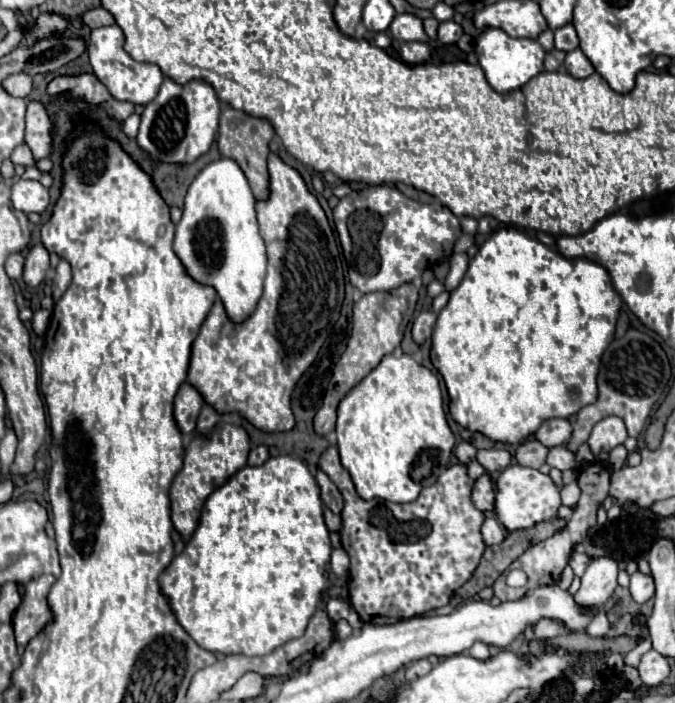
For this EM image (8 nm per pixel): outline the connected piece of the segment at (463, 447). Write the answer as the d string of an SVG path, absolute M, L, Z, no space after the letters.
M460 442L456 446L456 458L462 462L462 464L470 464L476 456L476 448L470 444L470 442Z

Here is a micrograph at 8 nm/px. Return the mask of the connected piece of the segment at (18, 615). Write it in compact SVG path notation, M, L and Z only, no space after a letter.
M40 574L24 586L24 598L12 618L16 642L20 646L26 646L30 638L38 636L54 620L54 614L48 606L48 592L54 582L56 576Z

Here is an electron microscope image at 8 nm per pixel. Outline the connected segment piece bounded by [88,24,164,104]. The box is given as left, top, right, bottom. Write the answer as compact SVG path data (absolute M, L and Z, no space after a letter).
M118 24L92 30L90 44L88 44L88 56L90 56L90 64L94 68L94 74L116 100L128 100L134 104L148 104L158 94L158 88L164 80L164 74L156 64L134 62L126 54L126 50L122 48L122 44L124 44L124 34Z

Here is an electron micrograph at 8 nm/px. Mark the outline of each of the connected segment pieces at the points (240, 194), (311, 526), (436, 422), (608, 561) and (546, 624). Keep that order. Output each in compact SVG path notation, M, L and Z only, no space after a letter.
M220 158L210 162L204 170L200 170L200 174L190 184L184 202L184 214L176 226L174 252L196 282L216 288L232 322L242 322L254 312L256 302L262 296L262 284L266 276L266 248L258 232L254 204L256 198L238 162L234 162L232 158Z
M276 456L266 460L262 466L246 466L238 470L232 478L228 478L222 486L218 486L206 500L200 524L192 536L192 540L186 544L184 552L178 554L170 566L164 568L160 574L160 590L166 596L178 624L196 640L196 644L208 652L216 654L244 654L244 656L266 656L274 652L278 646L286 644L288 640L300 638L306 630L306 624L310 616L314 614L318 600L322 596L322 590L330 578L330 538L328 528L324 524L322 516L322 500L320 500L320 488L314 480L314 476L308 472L306 464L300 458L294 456Z
M406 354L384 356L382 362L340 400L336 434L340 462L348 470L360 498L382 498L398 504L414 502L422 488L436 482L438 474L446 468L456 442L444 416L438 378Z
M610 556L594 558L582 576L582 586L574 594L582 606L602 608L618 588L618 562Z
M540 620L536 626L534 626L534 638L538 642L546 642L548 638L556 638L564 632L564 628L558 624L558 622L552 622L552 620Z

